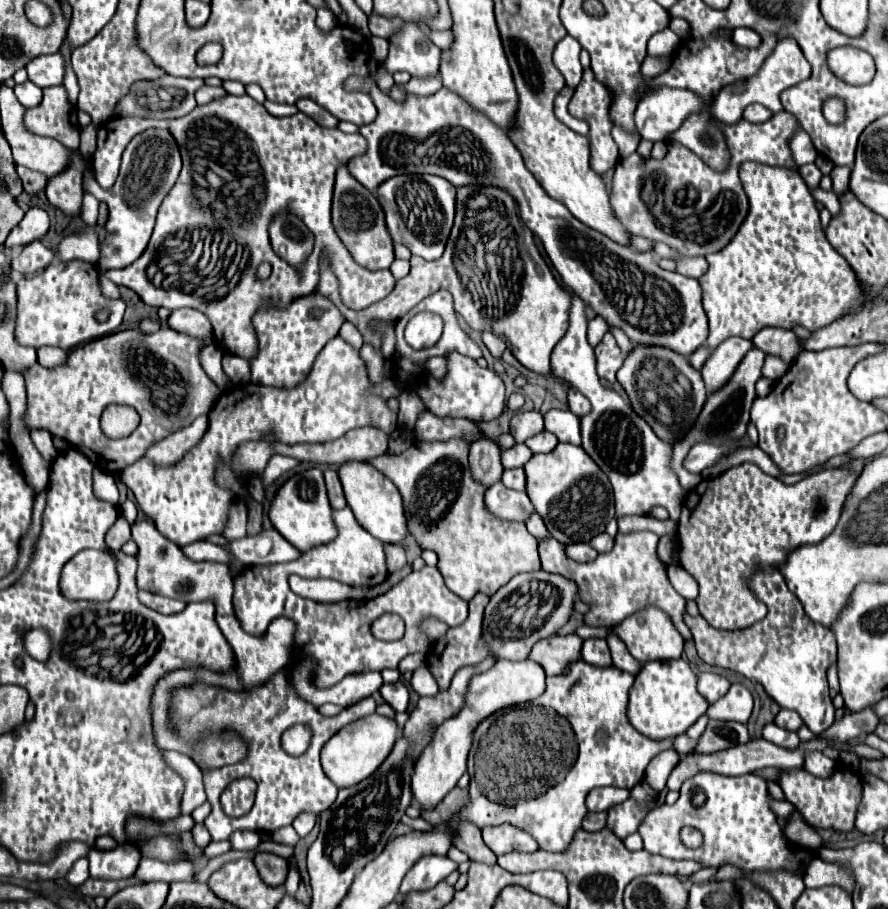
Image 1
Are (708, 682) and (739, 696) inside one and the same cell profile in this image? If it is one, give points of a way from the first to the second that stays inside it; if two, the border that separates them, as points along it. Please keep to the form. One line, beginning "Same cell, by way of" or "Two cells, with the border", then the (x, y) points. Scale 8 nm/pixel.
Two cells, with the border (711, 705), (715, 704), (720, 698), (722, 698), (722, 696), (725, 696), (728, 693), (731, 684)

